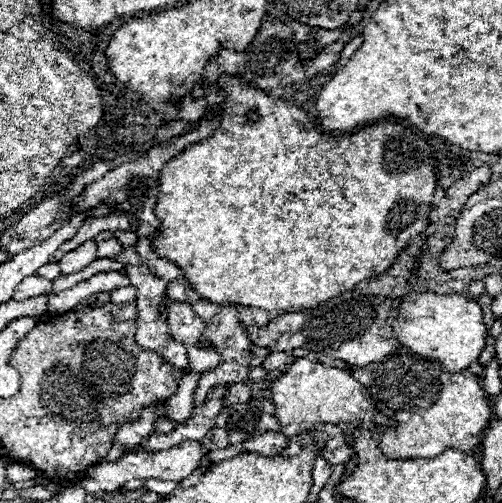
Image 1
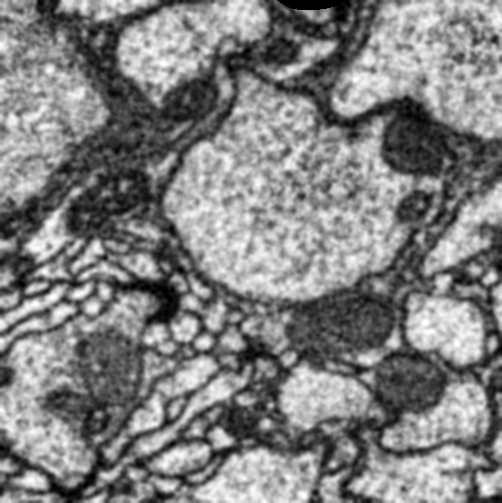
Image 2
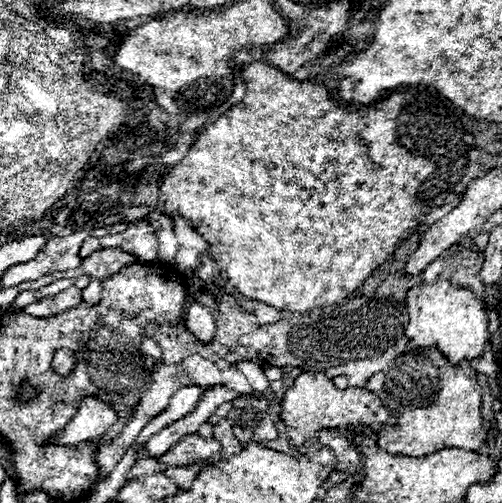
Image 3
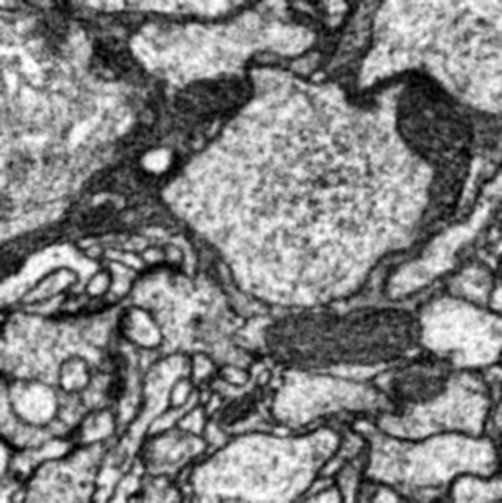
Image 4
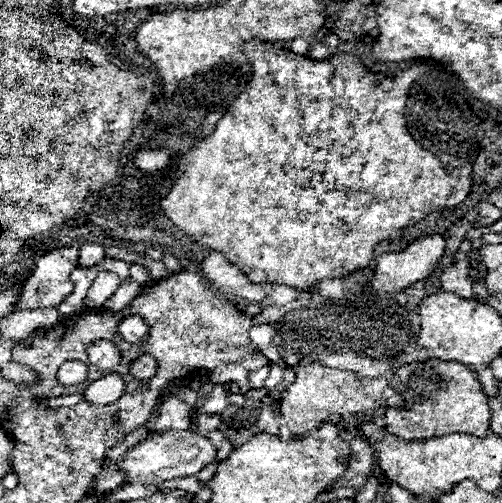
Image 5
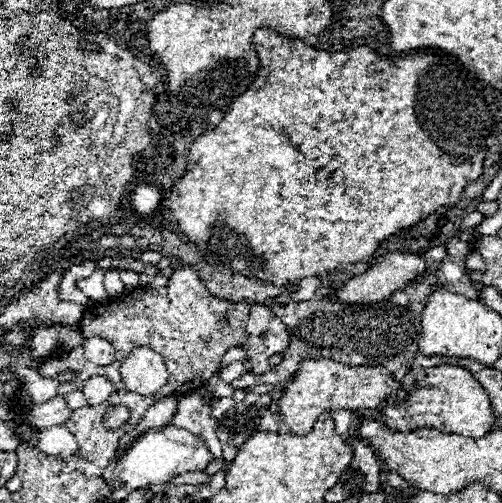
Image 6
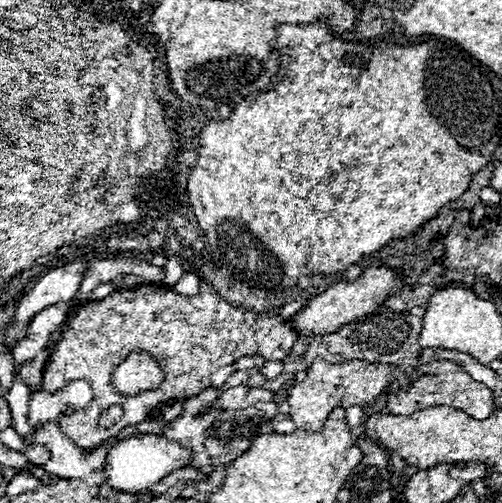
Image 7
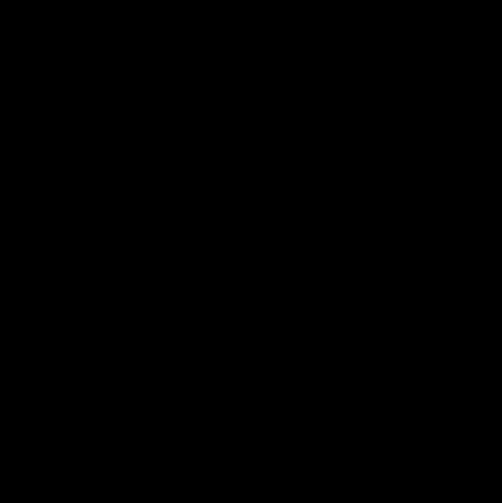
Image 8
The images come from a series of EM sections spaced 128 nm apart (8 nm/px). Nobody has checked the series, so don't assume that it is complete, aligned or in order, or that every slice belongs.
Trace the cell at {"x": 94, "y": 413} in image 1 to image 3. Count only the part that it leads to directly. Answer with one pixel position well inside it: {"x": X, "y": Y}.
{"x": 146, "y": 301}

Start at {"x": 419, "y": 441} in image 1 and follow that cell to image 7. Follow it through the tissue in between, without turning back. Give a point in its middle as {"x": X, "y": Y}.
{"x": 441, "y": 383}

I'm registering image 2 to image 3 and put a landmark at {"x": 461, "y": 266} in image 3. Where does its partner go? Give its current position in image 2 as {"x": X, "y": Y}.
{"x": 462, "y": 283}

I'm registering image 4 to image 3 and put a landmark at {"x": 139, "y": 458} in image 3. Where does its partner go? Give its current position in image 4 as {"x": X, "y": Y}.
{"x": 132, "y": 468}

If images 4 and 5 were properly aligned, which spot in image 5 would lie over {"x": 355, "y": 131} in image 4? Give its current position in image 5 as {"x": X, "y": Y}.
{"x": 350, "y": 126}

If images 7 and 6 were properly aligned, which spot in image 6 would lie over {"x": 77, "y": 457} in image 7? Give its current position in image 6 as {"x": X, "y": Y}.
{"x": 85, "y": 449}

